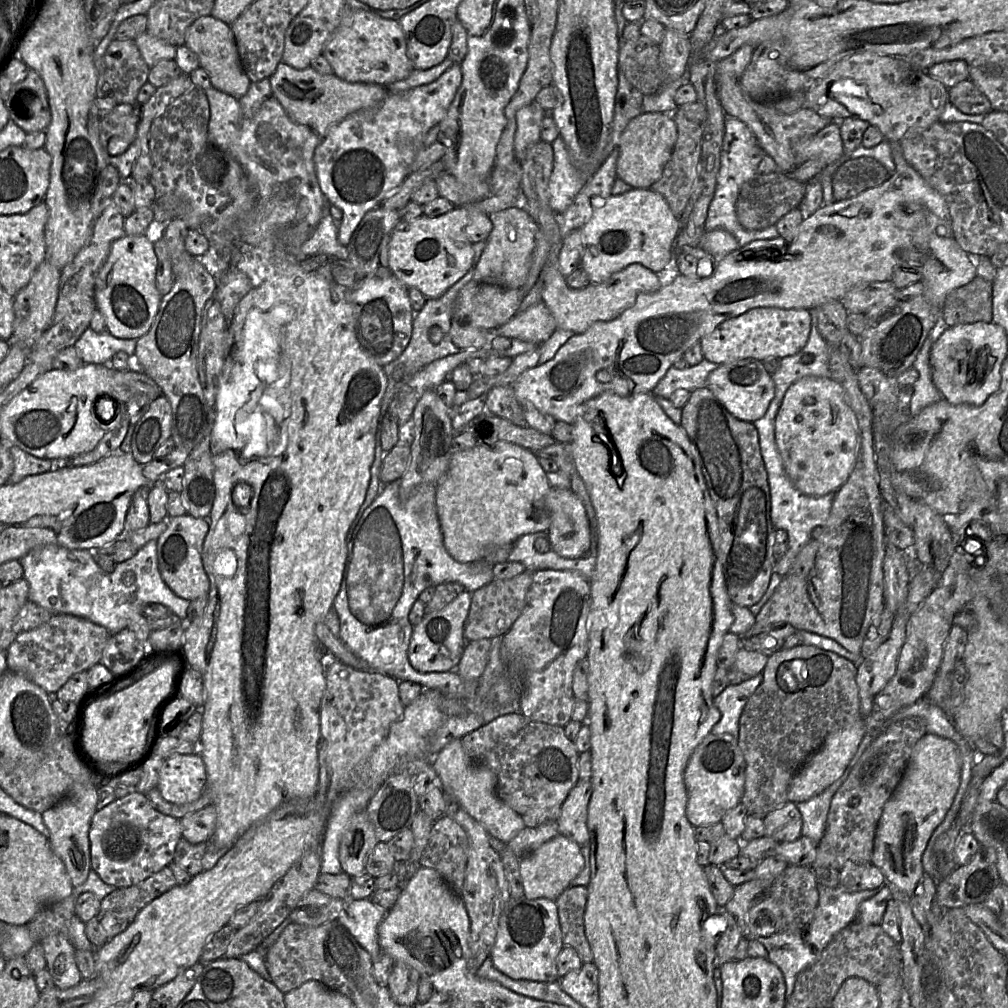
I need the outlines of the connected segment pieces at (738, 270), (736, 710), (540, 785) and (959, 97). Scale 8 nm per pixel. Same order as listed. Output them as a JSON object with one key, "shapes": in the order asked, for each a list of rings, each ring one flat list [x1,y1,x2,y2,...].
{"shapes":[[[900,142,889,143,896,169,883,184,851,199,823,204,788,236,754,240,741,246,719,258,708,277,689,278,674,272,659,290,639,295,635,304,617,318,594,323,585,332,571,337,552,359,524,371,512,384,518,402,529,401,556,421,573,424,580,407,604,392,620,396,653,393,673,363,727,319,756,307,817,309,828,301,840,301,859,284,890,281,901,251,910,246,925,246,932,233,952,235,952,220,946,199,909,165]],[[759,674,742,683,728,685,718,696,713,697,713,703,721,717,713,726,711,734,730,734,738,738,743,708,761,682,762,674]],[[521,712,508,713,496,717,492,721,482,725,478,729,466,734,461,738,461,742,466,754,477,765,489,768,497,777,496,794,501,801,513,809,524,821,527,827,537,827,546,821,557,821,561,807,571,789,579,781,578,757,579,753,576,749,575,743,571,741,565,734,564,727,558,725,551,725,539,721,535,721,526,717]],[[970,79,949,88,948,101,965,114,985,115,993,109,989,99]]]}

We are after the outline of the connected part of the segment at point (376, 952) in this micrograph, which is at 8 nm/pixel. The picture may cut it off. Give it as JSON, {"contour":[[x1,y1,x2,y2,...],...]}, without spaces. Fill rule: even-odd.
{"contour":[[347,898,345,907,337,921,345,926,358,944,367,951,374,963,381,955,378,926,387,911,375,904,371,898]]}

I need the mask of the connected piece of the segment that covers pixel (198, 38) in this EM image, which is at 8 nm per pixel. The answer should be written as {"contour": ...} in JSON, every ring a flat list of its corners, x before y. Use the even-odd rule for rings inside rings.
{"contour":[[211,15,199,17,187,28,184,45,198,56,212,87,238,100,246,94,251,82,242,66,231,25]]}

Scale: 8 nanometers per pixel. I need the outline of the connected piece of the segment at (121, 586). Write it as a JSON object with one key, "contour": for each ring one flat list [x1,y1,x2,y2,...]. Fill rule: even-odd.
{"contour":[[157,540,149,541,132,558,118,563,111,573,105,573,98,566,93,551,68,549,53,544,35,548,20,558,19,561,23,567,23,578,29,584,29,601,54,614,72,614,83,617,106,628,110,633,118,633,128,627,133,617,142,614,145,605,160,603,169,608,172,614,186,623,187,610,191,601,177,596,164,582,158,568],[129,572,133,573,134,582,127,585,123,582,123,578]]}

